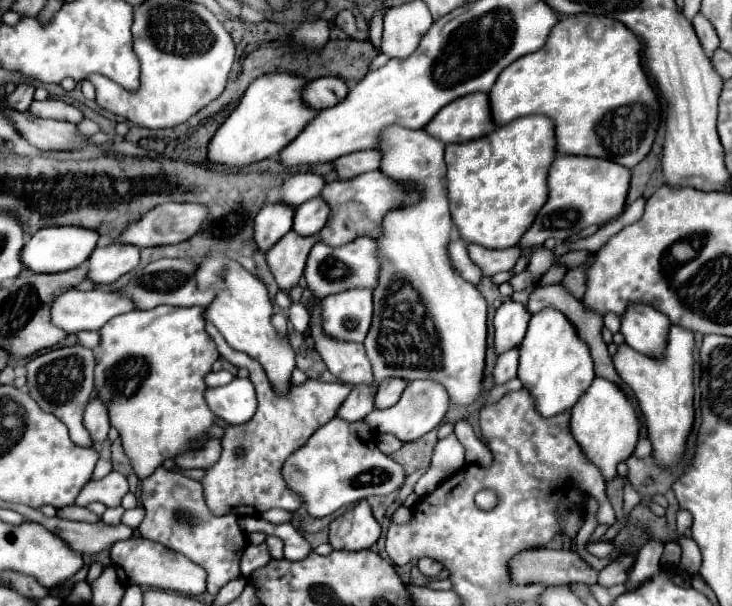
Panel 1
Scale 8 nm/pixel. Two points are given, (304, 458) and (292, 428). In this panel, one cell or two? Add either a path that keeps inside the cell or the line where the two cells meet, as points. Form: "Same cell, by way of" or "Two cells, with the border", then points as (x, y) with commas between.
Two cells, with the border (283, 476), (282, 470), (285, 461), (295, 451), (302, 449), (303, 445), (307, 444), (313, 433), (321, 426)

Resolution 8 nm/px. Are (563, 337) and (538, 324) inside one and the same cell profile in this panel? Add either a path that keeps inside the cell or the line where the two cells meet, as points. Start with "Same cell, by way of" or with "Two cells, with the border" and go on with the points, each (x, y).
Same cell, by way of (540, 329)

